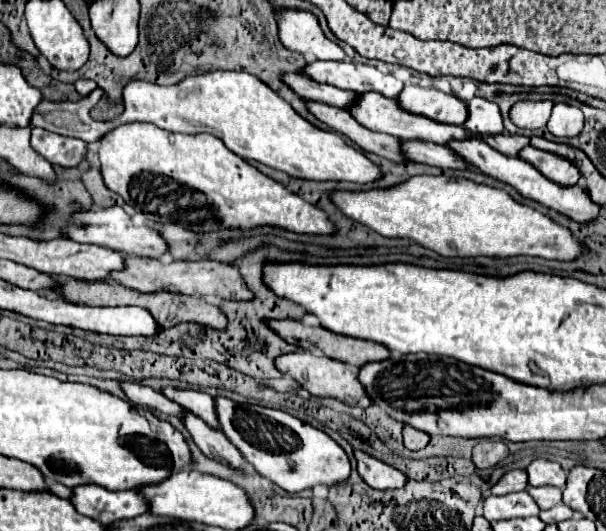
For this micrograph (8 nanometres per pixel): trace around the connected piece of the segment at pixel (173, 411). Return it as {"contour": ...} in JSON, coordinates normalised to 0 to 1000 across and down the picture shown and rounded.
{"contour":[[[201,718],[201,733],[205,733],[208,748],[231,766],[254,770],[254,774],[271,778],[271,782],[287,782],[297,793],[304,789],[304,766],[290,763],[287,755],[277,755],[264,736],[254,736],[241,725],[228,725],[228,721],[218,721],[218,718]]]}

